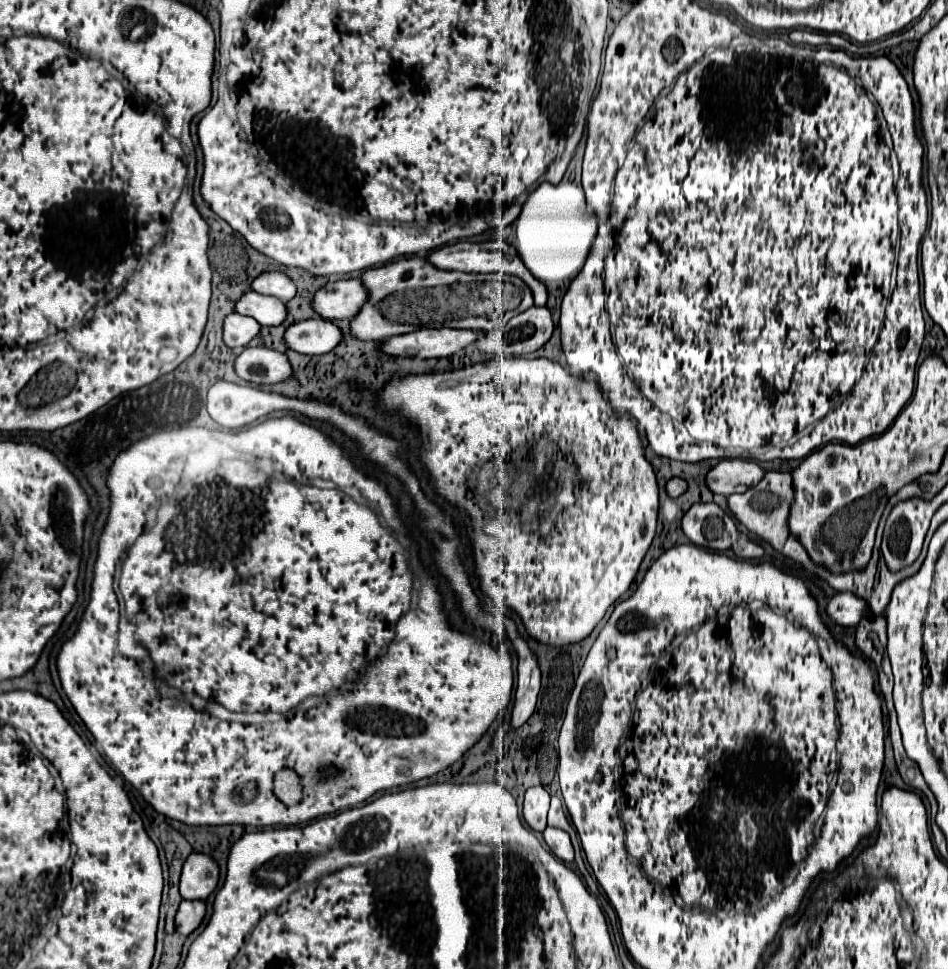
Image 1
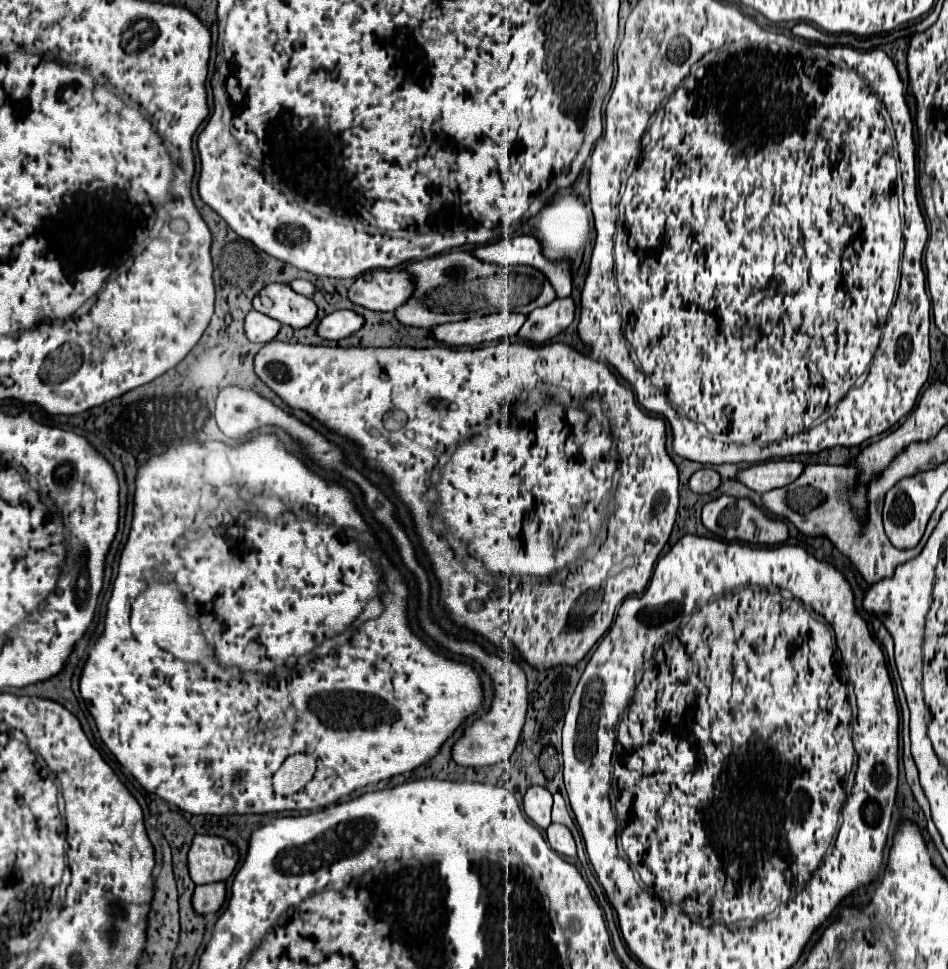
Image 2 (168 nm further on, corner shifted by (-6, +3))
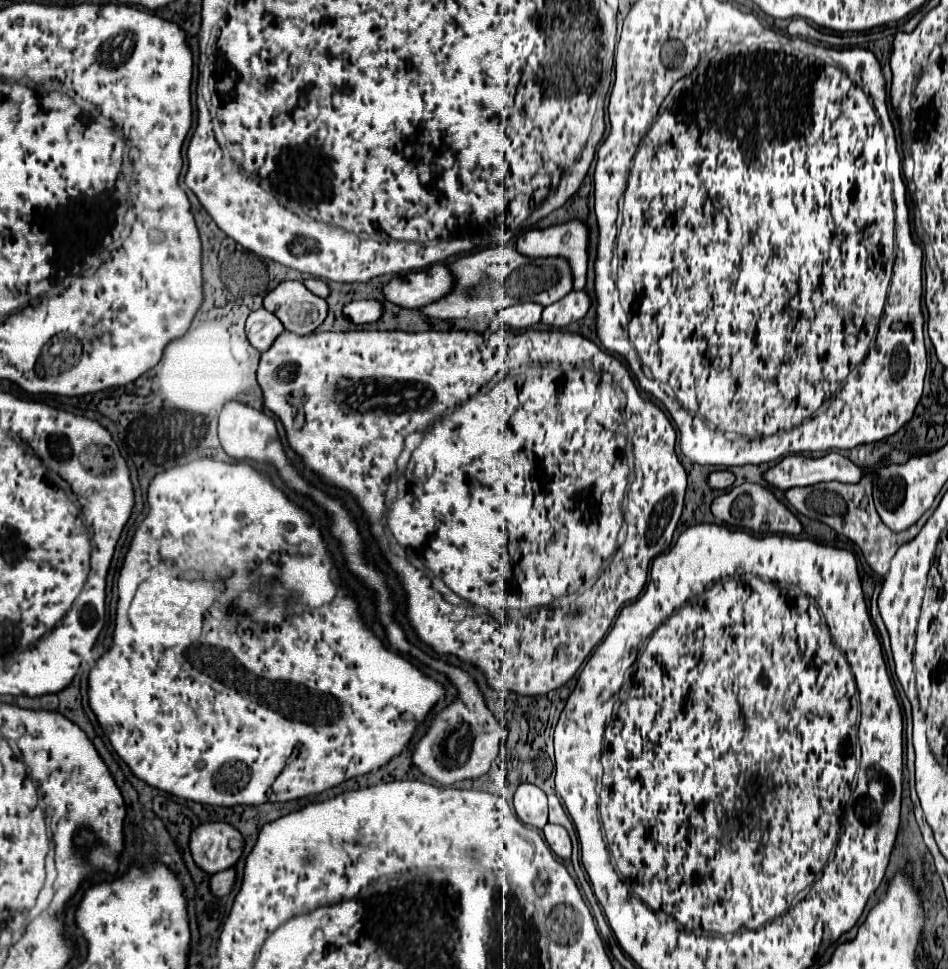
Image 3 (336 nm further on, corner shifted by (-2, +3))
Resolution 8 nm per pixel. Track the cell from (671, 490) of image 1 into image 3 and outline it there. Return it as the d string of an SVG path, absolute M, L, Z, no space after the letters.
M717 470L717 472L711 472L707 476L707 484L709 488L715 488L715 490L725 490L733 484L735 476L729 472L729 470Z

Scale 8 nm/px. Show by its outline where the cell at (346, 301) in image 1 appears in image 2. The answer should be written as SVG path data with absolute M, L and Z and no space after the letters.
M375 270L359 276L349 288L349 298L369 310L393 312L415 292L415 280L403 270Z

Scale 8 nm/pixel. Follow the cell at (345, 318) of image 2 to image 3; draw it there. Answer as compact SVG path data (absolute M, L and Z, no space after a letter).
M361 300L361 302L349 302L343 306L343 314L353 324L367 324L377 322L381 316L381 304L375 300Z

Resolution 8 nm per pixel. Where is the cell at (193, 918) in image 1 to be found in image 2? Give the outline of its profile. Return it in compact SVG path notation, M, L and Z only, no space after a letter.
M213 882L213 884L203 884L195 888L193 894L193 908L199 914L211 914L219 910L225 902L225 882Z

